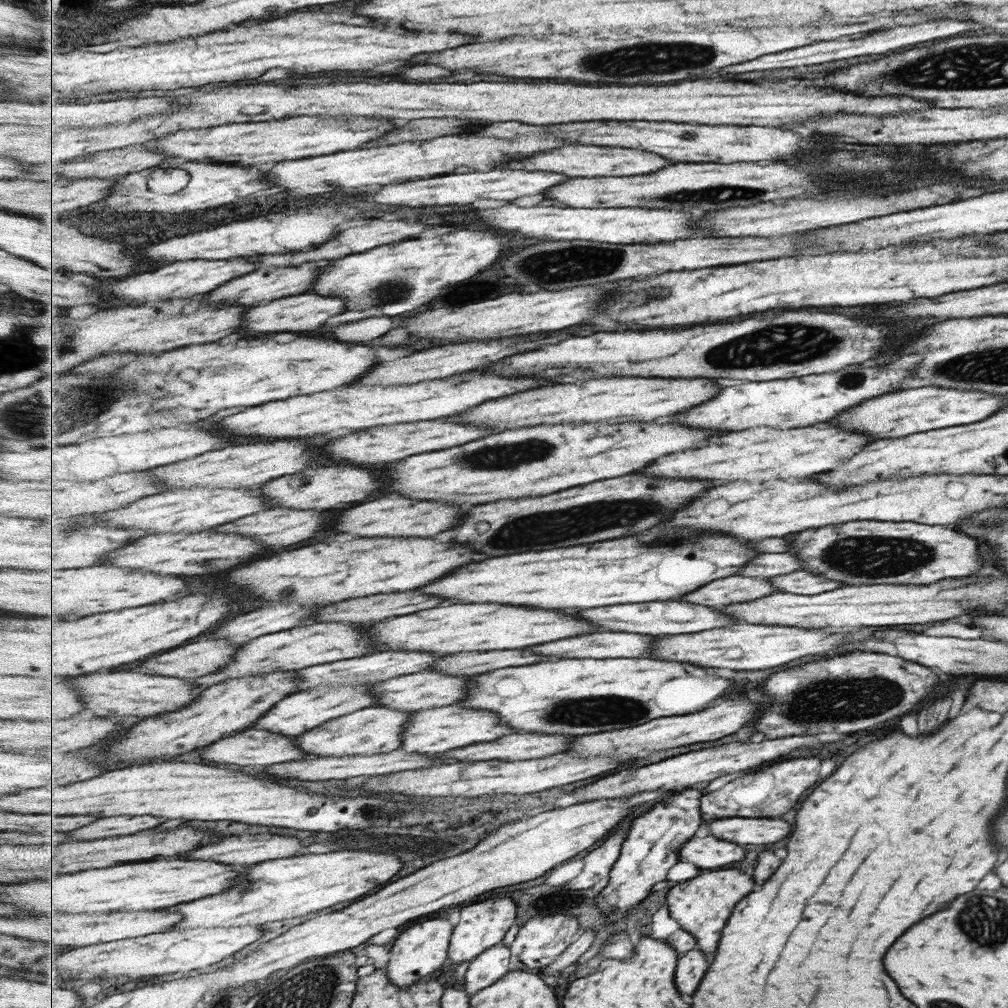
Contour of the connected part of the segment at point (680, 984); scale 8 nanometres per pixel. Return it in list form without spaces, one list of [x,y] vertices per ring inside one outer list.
[[[690,950],[687,954],[680,956],[676,972],[676,984],[677,988],[681,988],[683,996],[693,996],[697,992],[709,966],[711,964],[701,950]]]

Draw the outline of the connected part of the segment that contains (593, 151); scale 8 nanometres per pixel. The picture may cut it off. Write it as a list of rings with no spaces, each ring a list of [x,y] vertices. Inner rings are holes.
[[[566,144],[561,148],[535,154],[533,158],[511,160],[503,166],[507,168],[549,170],[549,172],[565,172],[569,178],[583,176],[583,178],[595,178],[595,176],[641,176],[651,174],[667,164],[673,164],[671,160],[655,152],[647,150],[633,150],[633,148],[609,148],[609,146]]]

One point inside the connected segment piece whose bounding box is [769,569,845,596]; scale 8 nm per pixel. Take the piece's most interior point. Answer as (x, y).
(802, 582)

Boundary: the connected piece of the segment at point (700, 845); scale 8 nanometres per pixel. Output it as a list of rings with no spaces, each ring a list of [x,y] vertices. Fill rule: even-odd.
[[[707,836],[689,840],[689,844],[685,844],[685,856],[681,856],[681,860],[715,871],[715,868],[729,868],[735,862],[743,862],[745,856],[747,850],[741,844]]]

